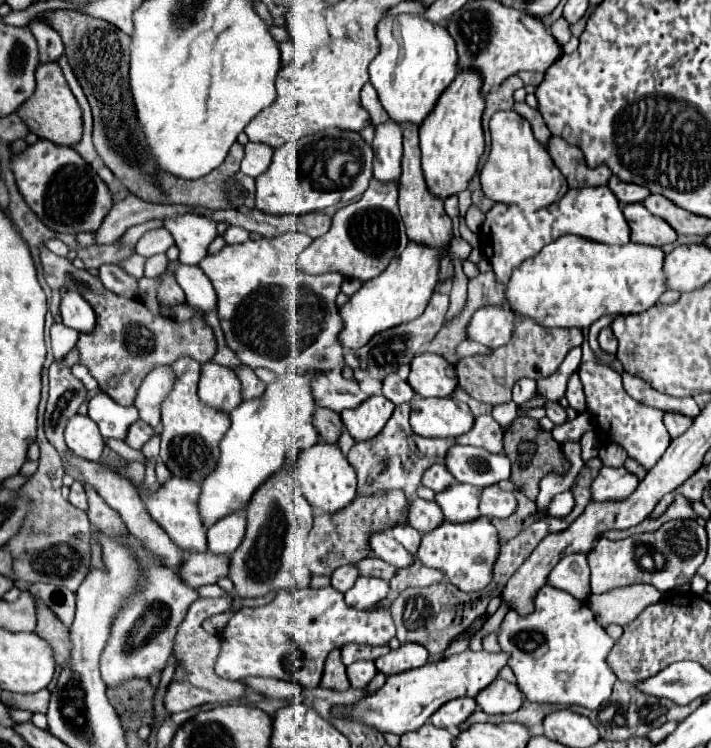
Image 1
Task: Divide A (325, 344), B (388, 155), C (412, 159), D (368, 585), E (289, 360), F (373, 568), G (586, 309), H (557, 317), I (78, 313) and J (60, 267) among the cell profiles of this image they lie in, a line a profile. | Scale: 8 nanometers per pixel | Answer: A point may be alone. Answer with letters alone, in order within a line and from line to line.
A E
B
C
D
F
G H
I
J

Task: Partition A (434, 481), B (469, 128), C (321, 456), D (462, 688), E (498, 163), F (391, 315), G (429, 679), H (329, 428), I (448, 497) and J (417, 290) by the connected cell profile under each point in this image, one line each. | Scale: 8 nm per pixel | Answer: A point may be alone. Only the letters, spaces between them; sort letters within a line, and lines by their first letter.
A
B
C
D G
E
F J
H
I

